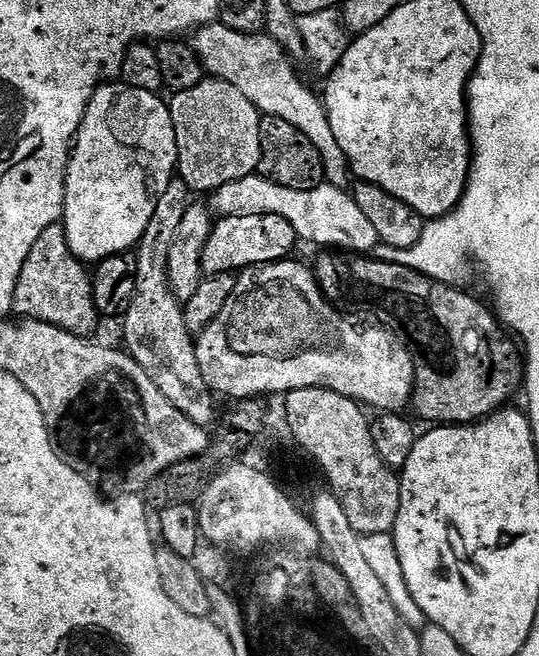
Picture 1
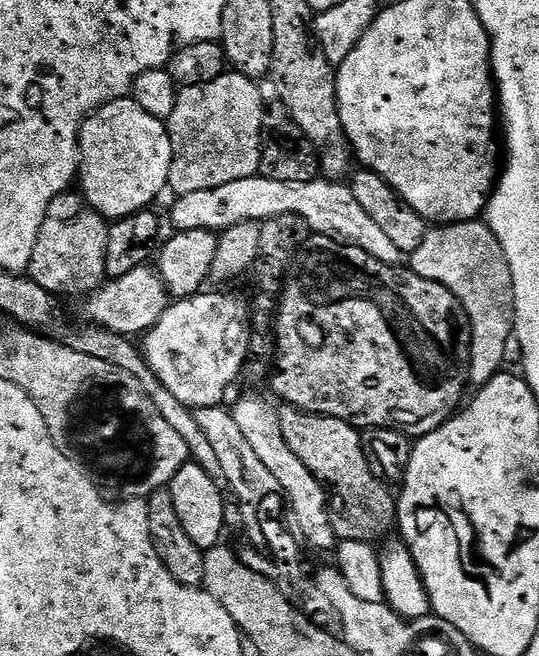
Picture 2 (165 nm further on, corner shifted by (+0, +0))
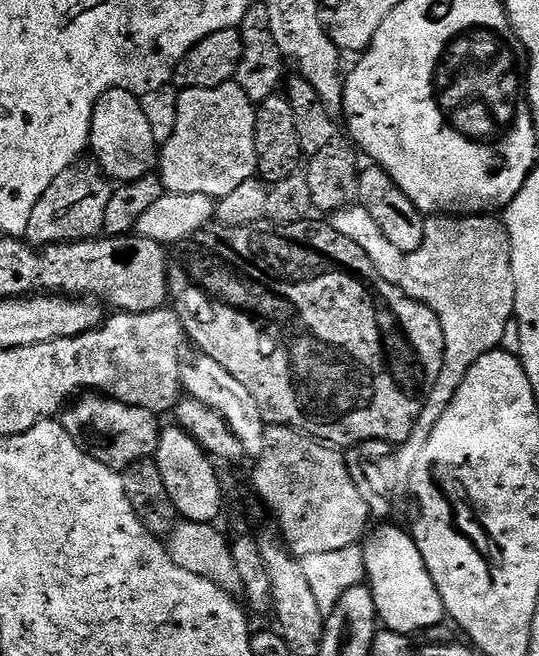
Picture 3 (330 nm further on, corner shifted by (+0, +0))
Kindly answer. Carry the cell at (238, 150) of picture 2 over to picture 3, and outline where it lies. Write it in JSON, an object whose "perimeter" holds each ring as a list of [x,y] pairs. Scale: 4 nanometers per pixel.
{"perimeter":[[[231,80],[220,87],[185,88],[178,94],[178,119],[174,134],[163,143],[158,158],[158,172],[165,191],[172,195],[206,194],[215,200],[253,179],[259,171],[256,144],[256,105],[240,84]]]}

